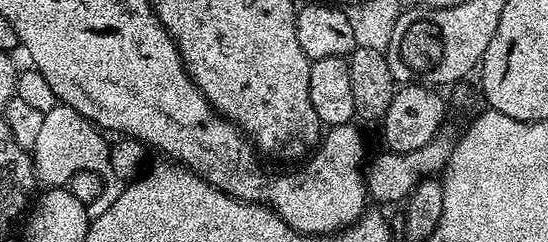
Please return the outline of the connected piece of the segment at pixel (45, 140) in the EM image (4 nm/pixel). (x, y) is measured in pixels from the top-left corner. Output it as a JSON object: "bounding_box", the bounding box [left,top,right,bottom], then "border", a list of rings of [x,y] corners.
{"bounding_box":[16,68,112,188],"border":[[[26,68],[26,71],[23,69],[17,75],[16,96],[31,107],[44,112],[42,130],[30,150],[32,164],[36,168],[36,178],[41,185],[48,188],[66,186],[70,178],[78,174],[78,170],[97,172],[105,178],[112,176],[109,137],[85,116],[78,114],[78,110],[59,103],[40,71]]]}

